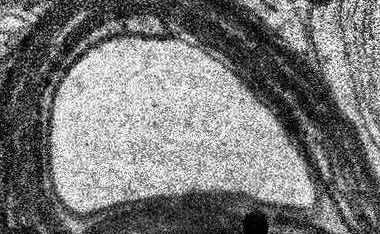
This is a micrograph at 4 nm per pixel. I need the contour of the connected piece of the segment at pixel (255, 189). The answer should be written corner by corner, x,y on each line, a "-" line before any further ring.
120,36
112,37
104,40
101,44
96,44
90,50
86,50
86,54
82,54
73,64
66,70
66,74
58,82
57,92
54,94
52,113
49,116
48,128
48,166
50,178
53,182
54,193
61,200
62,205
68,211
75,212
79,216
95,217
96,212
108,212
111,208
118,208
122,204
140,204
151,201
166,201
172,197
216,197
216,196
239,196
242,200
247,200
253,204
269,204
272,208
281,210
292,209
301,214
307,213
307,208
312,208
316,204
316,188
318,192
318,180
314,175
314,169
305,153
302,151
301,145
294,139
293,133
284,129
282,121
276,117
276,112
271,108
273,105
269,103
264,96
256,92
245,80
240,77
234,70
227,68
224,63
212,53
204,48
194,46
190,42
175,40
169,36
164,37
136,37
136,36

